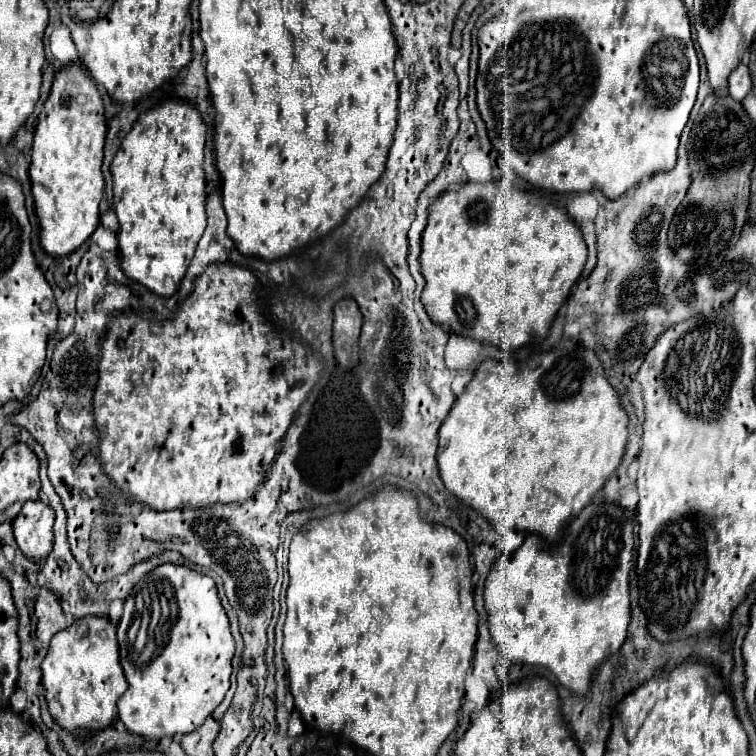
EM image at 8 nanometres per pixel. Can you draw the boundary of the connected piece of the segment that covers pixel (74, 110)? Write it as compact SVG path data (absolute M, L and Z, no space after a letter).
M80 64L64 66L52 84L50 96L40 112L34 144L32 144L32 162L30 162L30 182L32 196L36 204L36 216L40 220L40 244L52 258L64 258L80 248L90 234L100 224L100 200L104 196L104 176L102 176L102 158L104 158L104 138L106 138L106 118L102 96L90 80L90 74Z

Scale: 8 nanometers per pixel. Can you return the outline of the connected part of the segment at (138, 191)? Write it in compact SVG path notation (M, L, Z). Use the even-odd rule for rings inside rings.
M168 100L138 118L138 122L122 140L120 150L110 166L114 178L114 212L120 222L118 256L122 272L162 298L170 298L178 290L194 256L196 244L206 228L206 178L202 170L204 132L206 126L190 104Z

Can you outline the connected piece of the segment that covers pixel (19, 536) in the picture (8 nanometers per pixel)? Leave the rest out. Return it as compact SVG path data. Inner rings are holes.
M40 500L26 502L22 506L22 512L12 522L14 536L22 554L34 562L46 560L54 546L52 526L54 510L50 506L44 506Z

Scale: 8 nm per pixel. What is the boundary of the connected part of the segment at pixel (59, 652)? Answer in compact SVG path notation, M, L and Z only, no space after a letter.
M84 616L82 620L76 620L70 628L58 632L58 636L54 636L50 644L50 652L42 660L42 686L50 716L64 730L72 732L78 738L88 738L98 730L108 728L116 718L116 702L128 688L124 672L118 664L116 626L108 618Z

